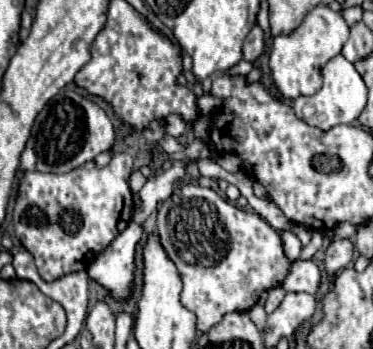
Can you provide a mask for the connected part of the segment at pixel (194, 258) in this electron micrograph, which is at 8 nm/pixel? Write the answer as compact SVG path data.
M195 184L179 186L169 200L159 204L157 232L163 248L167 250L169 258L175 262L181 274L183 280L181 304L197 316L199 332L207 332L227 312L247 312L253 304L257 304L263 292L279 286L291 268L291 262L283 252L281 234L275 228L267 226L267 222L263 222L259 214L245 212L229 204L211 188L203 188Z

